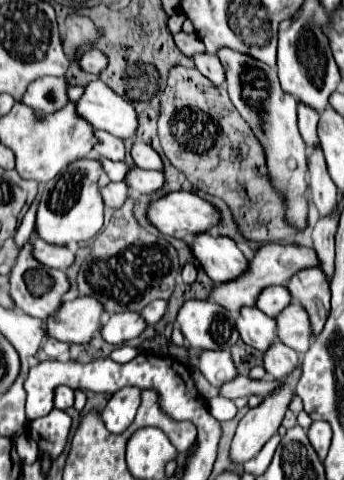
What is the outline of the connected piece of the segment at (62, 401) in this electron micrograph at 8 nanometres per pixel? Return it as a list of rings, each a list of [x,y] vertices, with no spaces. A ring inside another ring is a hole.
[[[59,386],[59,390],[55,390],[55,408],[67,410],[73,406],[73,402],[75,402],[75,394],[71,388]]]

